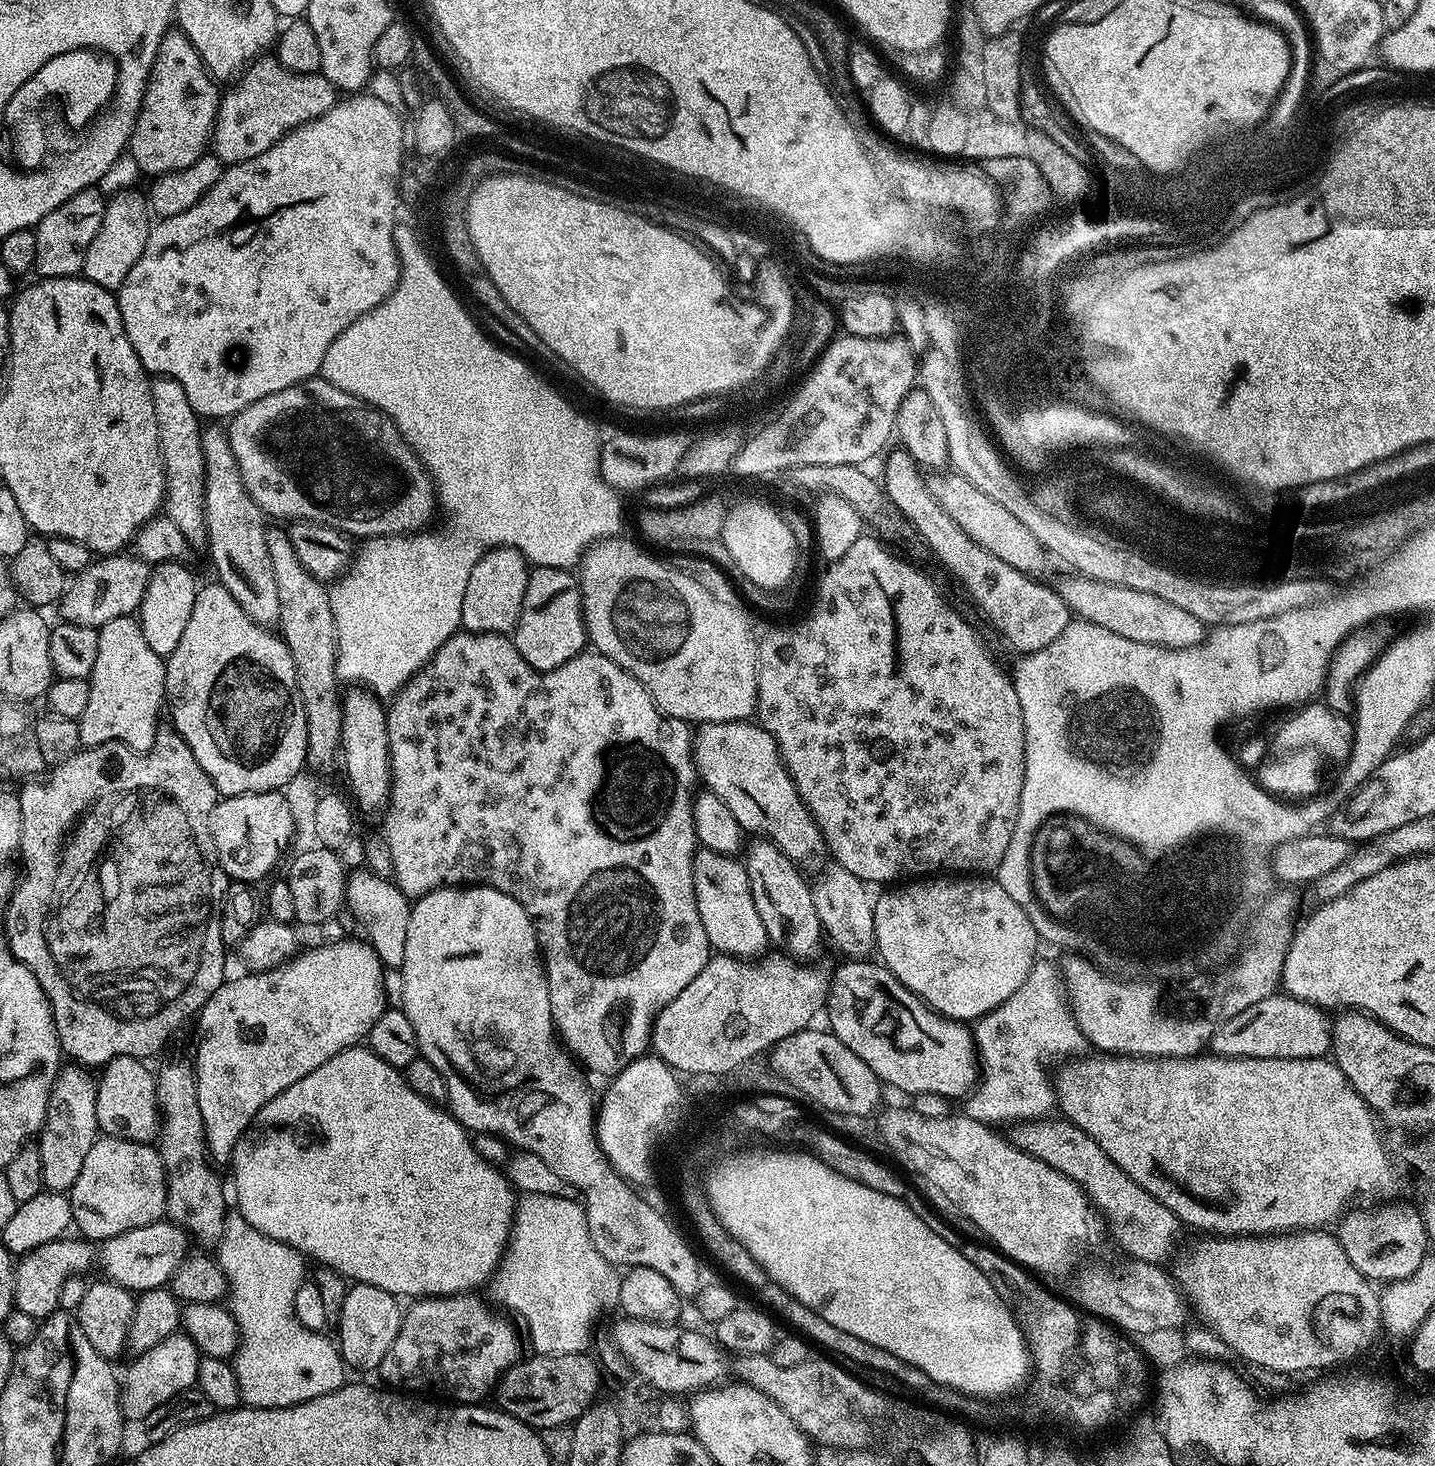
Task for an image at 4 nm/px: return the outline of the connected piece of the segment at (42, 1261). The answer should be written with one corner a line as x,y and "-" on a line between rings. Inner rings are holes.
84,1238
68,1239
51,1240
38,1246
32,1252
23,1253
15,1265
15,1307
21,1312
30,1314
38,1322
47,1320
53,1312
61,1307
60,1295
66,1280
72,1276
83,1277
87,1273
87,1268
92,1264
93,1245

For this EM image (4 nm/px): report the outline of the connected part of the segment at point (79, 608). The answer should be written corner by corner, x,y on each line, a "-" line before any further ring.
108,554
93,559
92,565
82,570
64,589
58,608
65,621
97,630
110,618
131,616
137,611
152,577
152,568
135,554

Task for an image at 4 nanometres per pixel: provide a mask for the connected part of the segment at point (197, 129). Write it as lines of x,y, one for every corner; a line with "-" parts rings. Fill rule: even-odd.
169,30
160,43
156,65
146,78
140,113
128,140
127,151
145,177
186,170
206,155
220,109
222,92
216,87
217,81
209,75
190,38
181,30

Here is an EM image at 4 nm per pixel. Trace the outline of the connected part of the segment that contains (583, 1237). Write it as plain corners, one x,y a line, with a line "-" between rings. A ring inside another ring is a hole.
540,1193
519,1197
506,1259
494,1285
501,1302
524,1319
533,1353
553,1356
589,1351
596,1295
611,1282
612,1272
613,1265
598,1254
590,1238
583,1203

